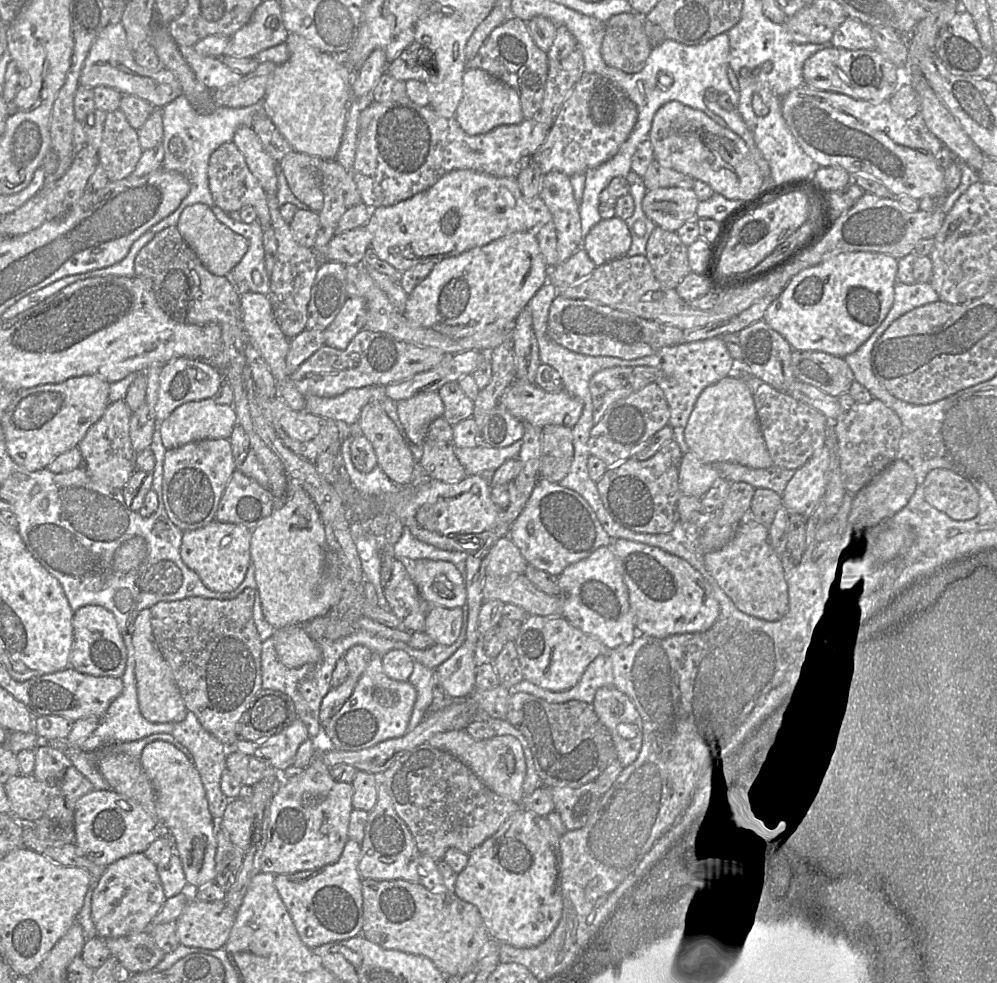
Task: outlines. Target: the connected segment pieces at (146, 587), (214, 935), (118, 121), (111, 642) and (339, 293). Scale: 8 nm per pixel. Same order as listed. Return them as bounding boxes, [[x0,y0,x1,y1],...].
[[136,560,182,594],[176,898,236,950],[98,109,142,181],[69,605,127,677],[306,261,347,330]]

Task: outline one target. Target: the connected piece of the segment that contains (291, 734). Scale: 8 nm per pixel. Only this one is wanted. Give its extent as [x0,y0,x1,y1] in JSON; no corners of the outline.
[229,718,309,772]

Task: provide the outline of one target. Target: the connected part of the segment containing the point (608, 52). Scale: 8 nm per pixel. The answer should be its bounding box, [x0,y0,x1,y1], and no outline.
[601,13,652,74]

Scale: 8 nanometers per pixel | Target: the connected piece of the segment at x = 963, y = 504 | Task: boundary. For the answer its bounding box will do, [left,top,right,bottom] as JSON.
[923,469,979,521]

